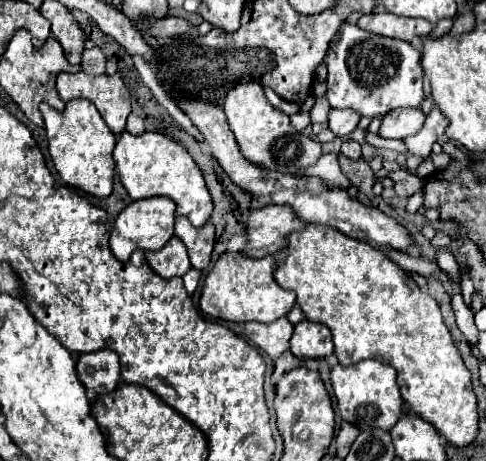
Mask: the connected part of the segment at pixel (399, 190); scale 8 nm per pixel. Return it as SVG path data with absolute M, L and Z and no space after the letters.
M406 169L390 173L390 179L394 179L394 191L400 197L412 197L414 193L418 193L422 189L422 179L418 179L416 175L412 175Z

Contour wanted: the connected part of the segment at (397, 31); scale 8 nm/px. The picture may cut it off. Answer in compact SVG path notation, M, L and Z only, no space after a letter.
M368 13L358 19L358 25L366 31L392 37L392 39L402 39L402 41L416 41L432 31L432 23L426 19L408 19L408 17L398 17L394 13Z

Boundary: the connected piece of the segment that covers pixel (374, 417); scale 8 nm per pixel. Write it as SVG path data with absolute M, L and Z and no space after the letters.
M376 359L360 361L358 365L336 365L332 367L332 387L338 399L338 409L344 421L352 423L360 431L366 429L384 429L390 431L396 421L402 417L402 397L400 387L396 383L396 369L384 365Z

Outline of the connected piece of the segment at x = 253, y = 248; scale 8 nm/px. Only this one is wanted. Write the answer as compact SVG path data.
M266 205L258 211L252 211L246 223L248 243L242 255L254 259L274 255L286 247L286 235L300 231L302 227L304 223L292 215L288 205Z

